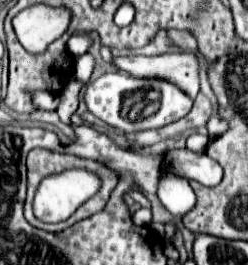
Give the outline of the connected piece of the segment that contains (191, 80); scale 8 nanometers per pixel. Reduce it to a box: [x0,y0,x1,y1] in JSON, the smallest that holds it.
[113,53,199,99]

